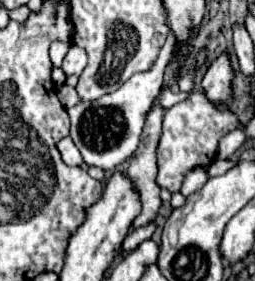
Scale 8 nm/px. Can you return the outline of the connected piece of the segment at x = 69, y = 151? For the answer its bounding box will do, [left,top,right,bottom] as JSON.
[57,136,83,166]

